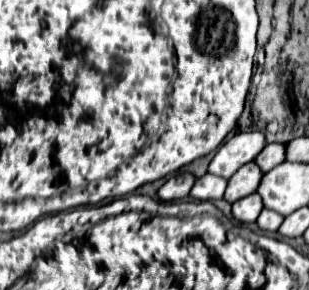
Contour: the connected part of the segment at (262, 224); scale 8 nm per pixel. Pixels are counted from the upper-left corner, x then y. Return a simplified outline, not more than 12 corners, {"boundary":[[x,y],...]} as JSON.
{"boundary":[[261,210],[255,220],[261,230],[275,232],[283,222],[281,214]]}

